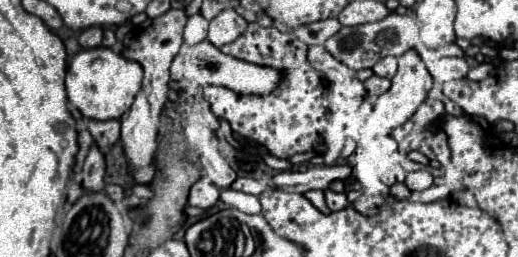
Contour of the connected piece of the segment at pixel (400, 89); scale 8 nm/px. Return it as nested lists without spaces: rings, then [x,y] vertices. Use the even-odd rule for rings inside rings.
[[[409,49],[407,53],[403,53],[399,57],[399,71],[397,71],[397,75],[391,81],[393,81],[391,89],[387,93],[383,93],[383,95],[377,97],[375,107],[373,107],[373,115],[371,115],[371,119],[377,117],[383,123],[383,127],[387,127],[387,129],[403,125],[417,111],[417,107],[427,99],[427,93],[433,87],[431,73],[427,71],[423,59],[413,49]]]

